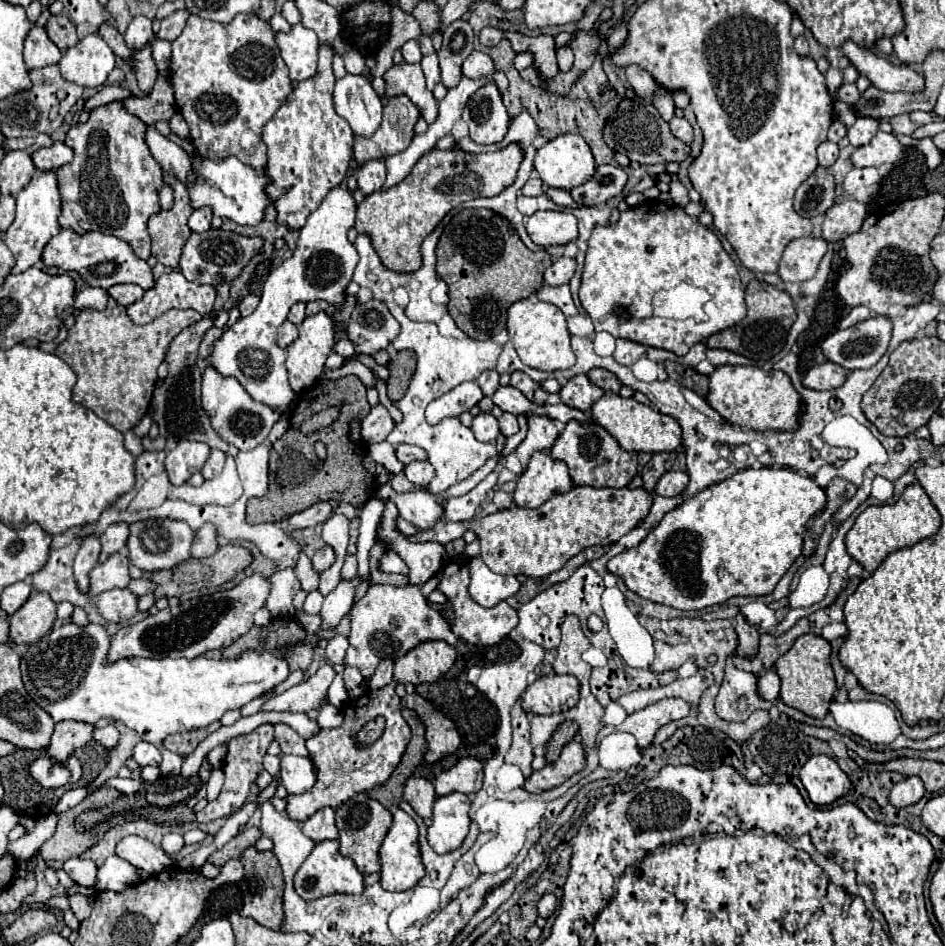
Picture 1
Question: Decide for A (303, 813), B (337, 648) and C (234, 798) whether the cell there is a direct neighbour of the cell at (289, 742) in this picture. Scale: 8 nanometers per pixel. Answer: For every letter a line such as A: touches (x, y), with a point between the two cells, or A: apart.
A: touches (308, 750)
B: apart
C: touches (273, 732)

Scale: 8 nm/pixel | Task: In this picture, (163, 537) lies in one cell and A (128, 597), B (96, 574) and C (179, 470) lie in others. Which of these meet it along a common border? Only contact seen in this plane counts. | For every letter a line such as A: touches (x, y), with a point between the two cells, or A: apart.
A: apart
B: touches (127, 557)
C: apart

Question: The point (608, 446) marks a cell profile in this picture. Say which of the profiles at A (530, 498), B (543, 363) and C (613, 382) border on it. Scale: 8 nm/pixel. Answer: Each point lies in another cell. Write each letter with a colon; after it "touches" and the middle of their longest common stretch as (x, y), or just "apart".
A: touches (564, 463)
B: apart
C: apart

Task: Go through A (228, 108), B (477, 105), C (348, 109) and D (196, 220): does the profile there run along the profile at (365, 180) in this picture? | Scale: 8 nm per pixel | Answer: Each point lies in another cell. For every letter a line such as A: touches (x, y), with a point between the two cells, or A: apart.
A: apart
B: apart
C: apart
D: apart

